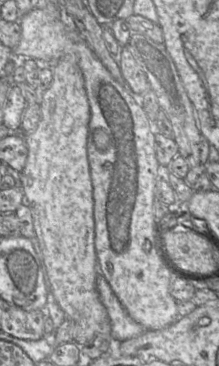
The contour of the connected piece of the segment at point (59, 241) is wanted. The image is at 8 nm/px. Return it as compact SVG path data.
M74 56L59 60L52 73L52 82L41 96L38 126L31 133L23 133L28 155L20 172L20 187L24 203L31 209L52 294L66 318L74 321L73 342L84 345L97 336L111 337L110 319L96 289L98 258L87 156L90 106L83 73Z

